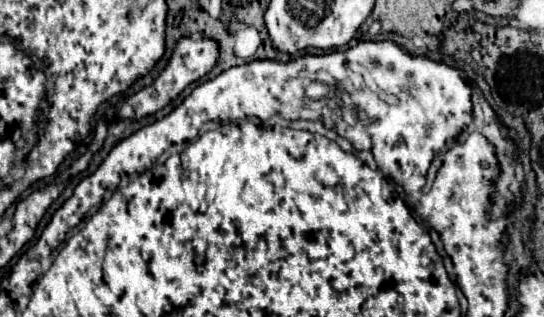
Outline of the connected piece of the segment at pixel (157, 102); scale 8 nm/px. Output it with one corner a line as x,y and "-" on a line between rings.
183,36
177,40
175,48
173,48
173,56
169,58
167,66
159,72
159,76
145,88
141,88
139,92
135,92
131,98
127,98
127,102
133,106
135,110
135,118
143,118
147,114
155,114
157,110
161,110
163,106
169,104
169,100
177,98
191,82
203,78
205,74
211,72
211,68
217,64
219,60
219,44
213,38
201,38
201,40
193,40
189,36

